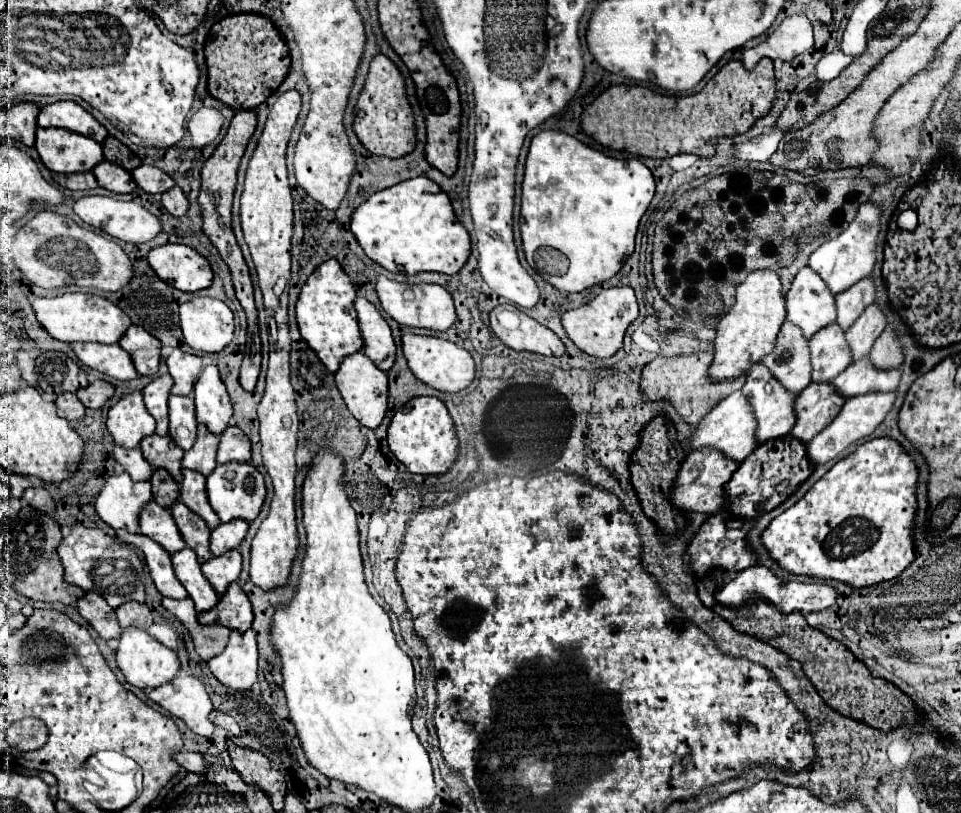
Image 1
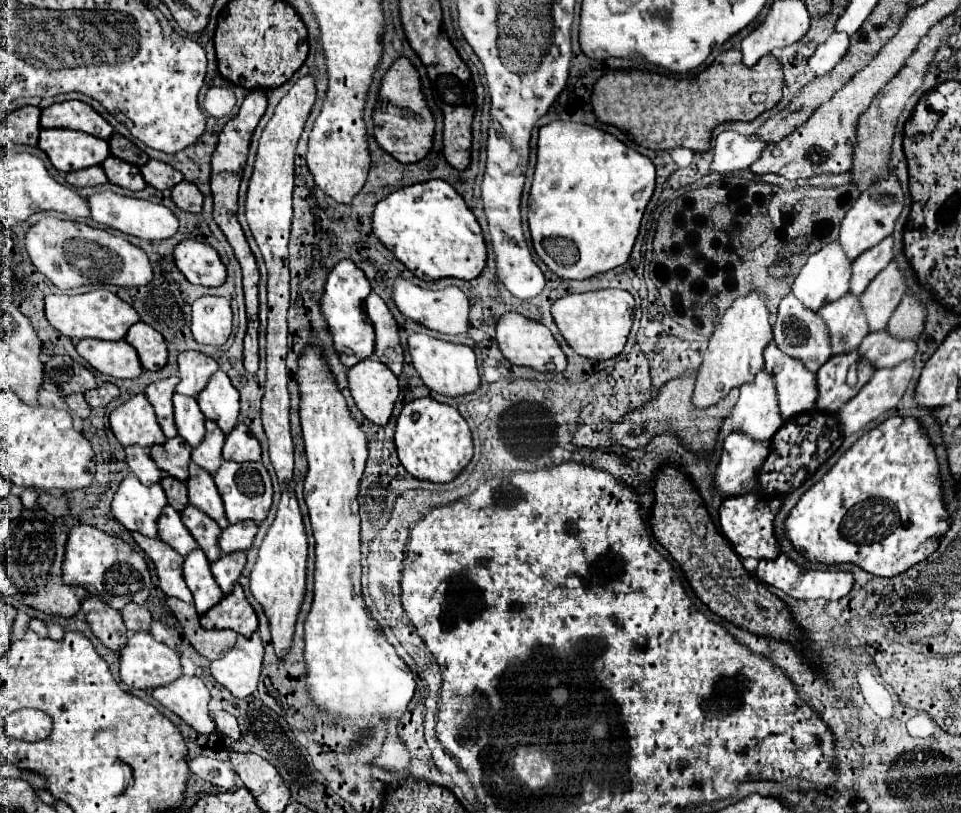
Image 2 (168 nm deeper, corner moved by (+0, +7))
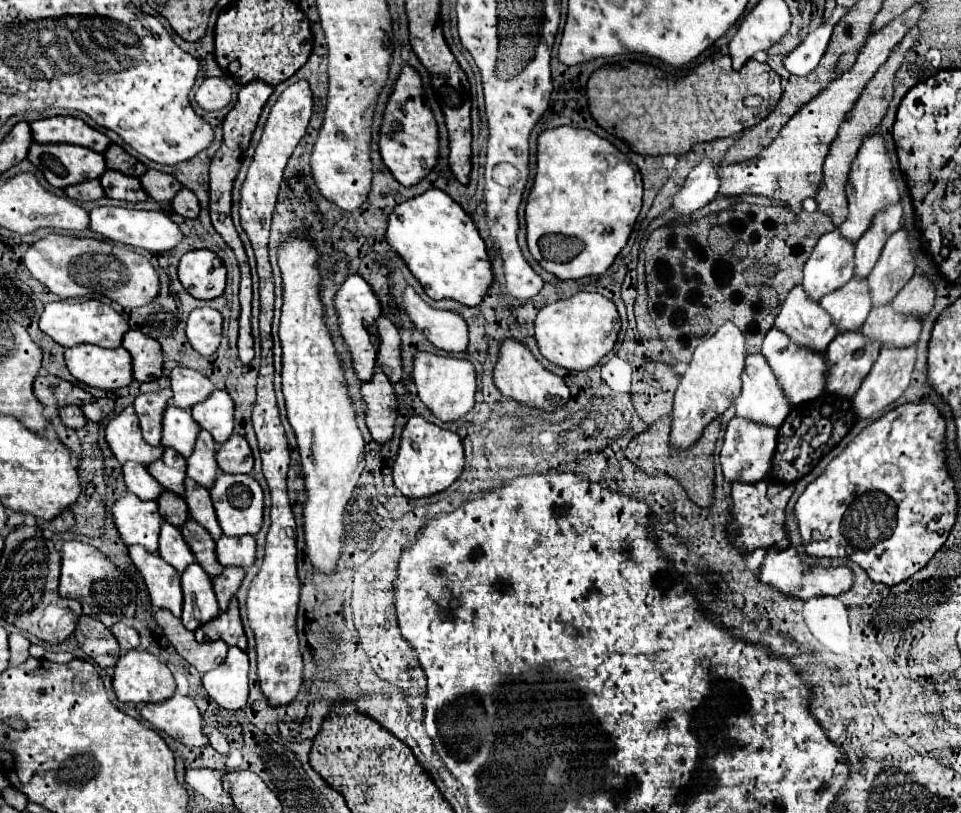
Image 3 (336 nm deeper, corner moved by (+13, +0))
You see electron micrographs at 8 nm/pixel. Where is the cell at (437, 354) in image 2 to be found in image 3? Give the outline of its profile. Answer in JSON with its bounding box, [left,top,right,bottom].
[412,352,476,422]

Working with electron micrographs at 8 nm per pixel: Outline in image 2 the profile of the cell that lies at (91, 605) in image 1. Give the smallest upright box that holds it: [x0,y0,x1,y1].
[81,597,127,653]

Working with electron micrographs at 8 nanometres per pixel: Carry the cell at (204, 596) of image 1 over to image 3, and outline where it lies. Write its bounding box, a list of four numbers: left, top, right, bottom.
[180,562,220,630]

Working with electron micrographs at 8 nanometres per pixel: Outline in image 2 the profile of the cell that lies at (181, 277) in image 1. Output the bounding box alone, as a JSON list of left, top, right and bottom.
[175,239,227,287]

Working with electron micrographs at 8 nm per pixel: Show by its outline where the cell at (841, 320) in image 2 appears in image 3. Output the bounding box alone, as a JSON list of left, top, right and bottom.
[820,278,870,332]

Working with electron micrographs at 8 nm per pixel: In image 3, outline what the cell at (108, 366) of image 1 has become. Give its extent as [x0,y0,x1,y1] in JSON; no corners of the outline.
[64,344,132,390]

